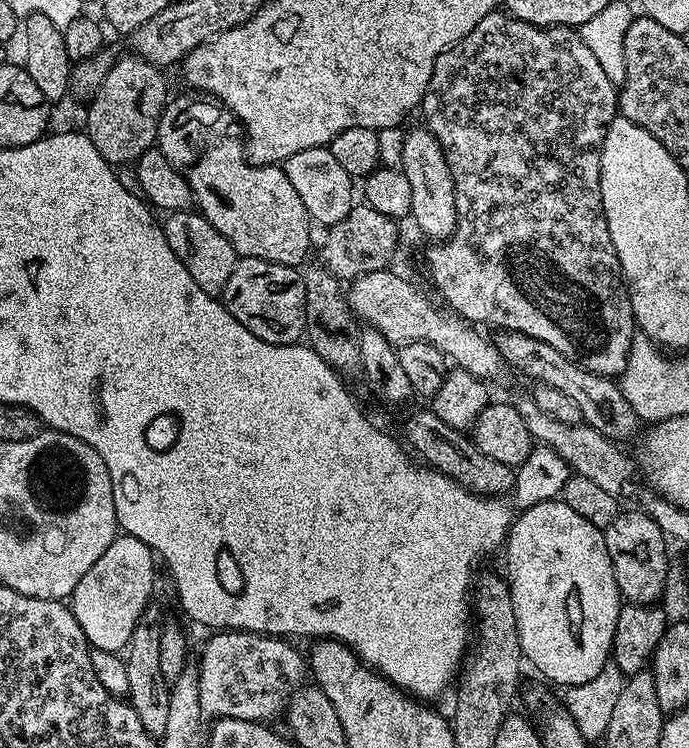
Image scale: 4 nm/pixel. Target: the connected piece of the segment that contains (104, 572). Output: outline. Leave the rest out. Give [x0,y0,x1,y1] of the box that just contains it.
[70,535,156,653]

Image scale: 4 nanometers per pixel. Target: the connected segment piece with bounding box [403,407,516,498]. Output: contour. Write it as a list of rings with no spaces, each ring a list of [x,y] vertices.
[[[427,407],[420,408],[405,418],[404,436],[403,439],[410,445],[411,451],[417,457],[420,455],[419,459],[427,467],[446,474],[466,490],[476,492],[480,496],[504,498],[516,487],[516,472],[513,465],[497,462],[496,459],[482,454],[482,450],[478,450],[475,439],[468,437],[467,440],[464,437],[467,435],[461,429],[446,426],[446,422],[442,422],[442,418],[438,418],[438,414],[434,414]]]

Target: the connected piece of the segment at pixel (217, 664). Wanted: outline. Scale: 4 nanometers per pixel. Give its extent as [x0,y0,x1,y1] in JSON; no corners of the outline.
[198,630,310,722]

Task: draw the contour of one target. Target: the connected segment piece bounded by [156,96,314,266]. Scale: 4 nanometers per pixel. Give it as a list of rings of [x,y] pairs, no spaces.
[[[184,96],[177,100],[176,97],[169,99],[156,135],[160,153],[167,158],[170,166],[174,166],[174,170],[184,175],[200,215],[212,223],[214,230],[218,230],[218,234],[222,234],[230,246],[234,246],[237,257],[253,256],[279,264],[303,265],[309,259],[308,247],[312,244],[314,224],[306,206],[302,206],[298,190],[294,190],[290,178],[286,178],[283,167],[249,163],[242,125],[231,110],[211,98],[196,99],[200,100],[192,100],[189,104]]]

